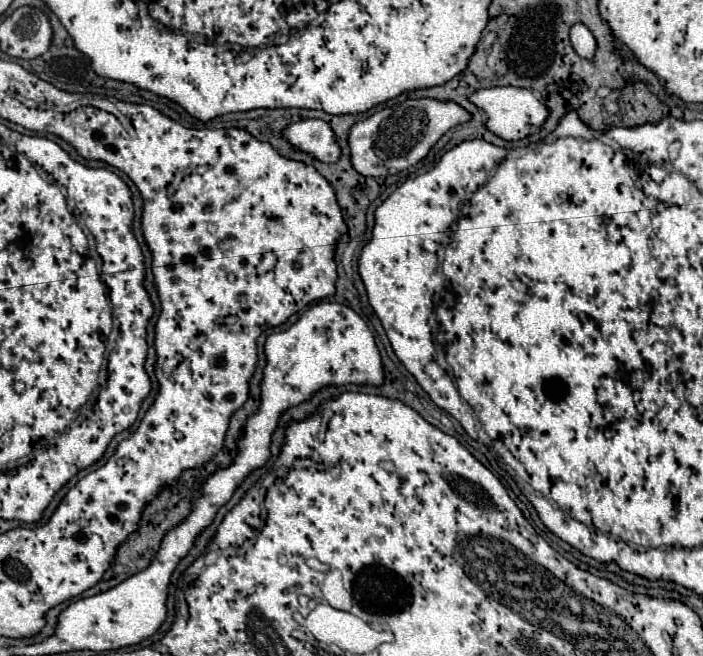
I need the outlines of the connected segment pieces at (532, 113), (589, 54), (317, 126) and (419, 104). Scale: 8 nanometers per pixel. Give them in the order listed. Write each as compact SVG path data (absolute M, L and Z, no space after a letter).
M503 86L503 88L477 90L471 96L471 102L489 114L487 128L505 140L521 140L527 138L529 134L539 132L541 124L545 124L545 116L549 116L549 108L545 108L545 104L541 104L541 98L537 98L527 88Z
M575 24L571 28L571 44L573 50L587 60L593 60L595 50L597 50L597 40L593 38L593 32L585 24Z
M311 118L299 120L285 128L285 138L299 150L313 154L321 162L337 162L341 156L341 148L337 144L335 132L325 120Z
M435 98L405 100L399 106L387 106L377 110L365 120L359 120L349 134L351 164L363 176L389 176L421 162L435 142L453 126L471 120L471 114L455 102L443 102Z

